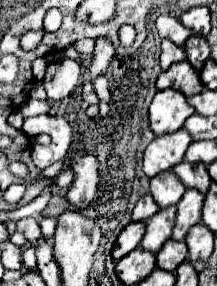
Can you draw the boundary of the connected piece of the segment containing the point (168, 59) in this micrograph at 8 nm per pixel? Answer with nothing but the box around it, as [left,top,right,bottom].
[160,40,186,70]

